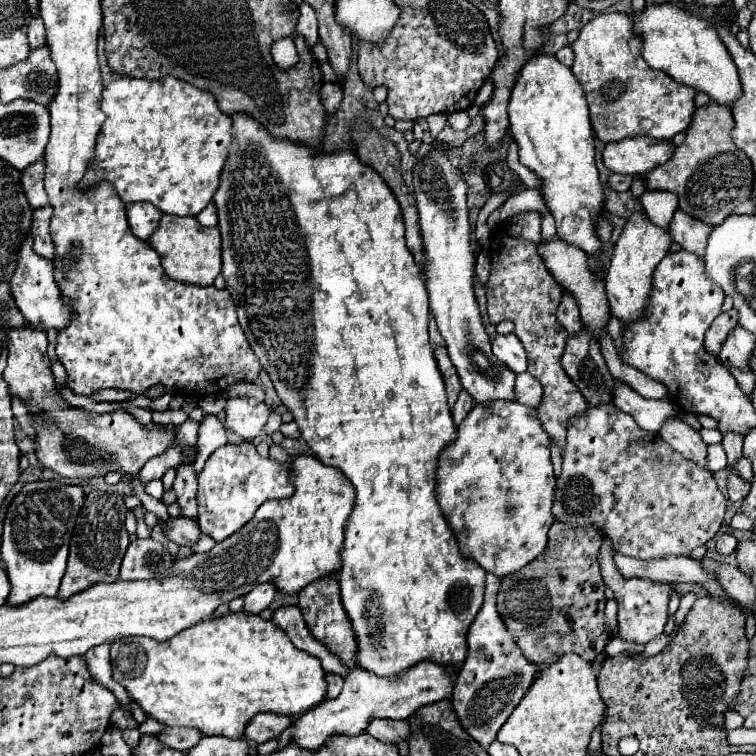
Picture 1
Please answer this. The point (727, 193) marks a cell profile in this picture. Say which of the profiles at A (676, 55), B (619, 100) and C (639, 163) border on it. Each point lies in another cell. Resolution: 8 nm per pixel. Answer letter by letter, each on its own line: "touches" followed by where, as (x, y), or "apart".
A: touches (721, 105)
B: touches (691, 120)
C: touches (662, 163)

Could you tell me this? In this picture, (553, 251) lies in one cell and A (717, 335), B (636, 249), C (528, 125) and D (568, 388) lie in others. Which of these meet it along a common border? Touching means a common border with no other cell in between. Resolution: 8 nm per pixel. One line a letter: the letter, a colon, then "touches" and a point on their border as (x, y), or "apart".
A: apart
B: touches (606, 296)
C: touches (571, 244)
D: touches (547, 267)

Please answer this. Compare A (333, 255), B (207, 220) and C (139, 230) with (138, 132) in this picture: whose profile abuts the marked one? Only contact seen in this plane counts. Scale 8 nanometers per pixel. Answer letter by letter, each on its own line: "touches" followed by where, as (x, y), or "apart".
A: touches (227, 156)
B: touches (203, 208)
C: touches (147, 201)

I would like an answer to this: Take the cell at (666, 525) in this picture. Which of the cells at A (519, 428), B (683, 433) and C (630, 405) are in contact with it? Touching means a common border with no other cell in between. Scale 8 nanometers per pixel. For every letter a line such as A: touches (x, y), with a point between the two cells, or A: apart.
A: touches (553, 500)
B: touches (679, 452)
C: touches (633, 419)

